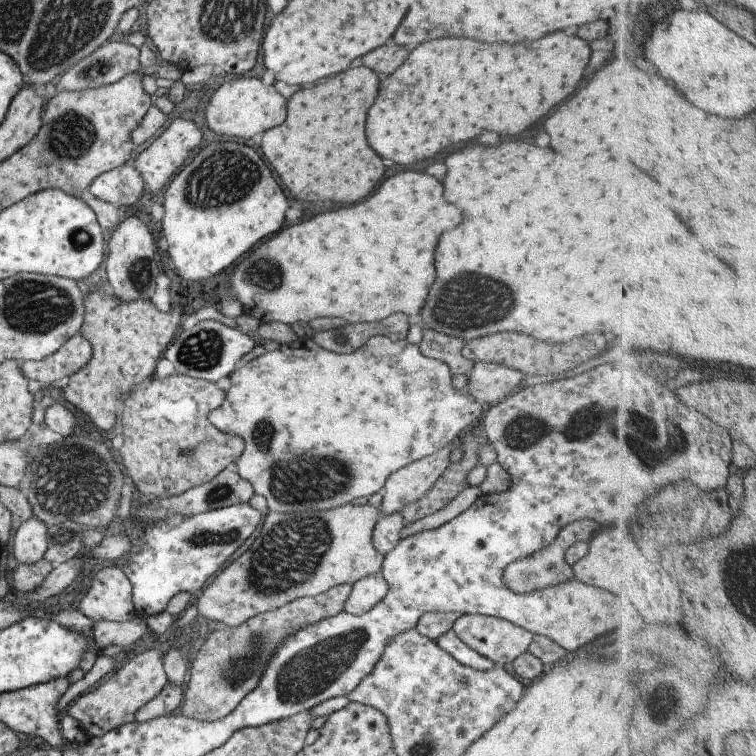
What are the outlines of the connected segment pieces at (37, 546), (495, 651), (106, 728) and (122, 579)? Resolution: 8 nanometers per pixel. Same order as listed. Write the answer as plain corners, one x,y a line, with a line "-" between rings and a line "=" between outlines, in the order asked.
32,516
16,528
11,539
11,554
19,564
35,564
43,559
47,542
46,527
=
467,613
456,618
451,630
471,650
493,661
497,666
512,662
514,658
517,658
520,654
527,651
527,647
534,637
532,632
519,628
502,618
=
166,645
158,650
143,651
138,656
134,655
118,671
111,671
94,690
83,693
71,701
65,712
79,722
81,730
89,738
105,734
119,725
132,723
135,721
135,712
157,696
167,681
162,665
165,648
=
117,565
104,567
93,576
91,587
78,604
79,610
93,621
130,621
138,614
134,611
131,594
132,586
125,573

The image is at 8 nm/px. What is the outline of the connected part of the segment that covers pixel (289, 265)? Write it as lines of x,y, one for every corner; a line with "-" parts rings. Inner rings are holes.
397,172
385,178
365,200
315,214
299,224
287,226
261,246
251,250
231,272
229,288
239,300
243,314
264,322
309,322
313,318
341,318
353,322
377,322
393,312
419,314
429,284
435,278
433,250
441,232
459,224
459,212
443,200
441,184
423,172

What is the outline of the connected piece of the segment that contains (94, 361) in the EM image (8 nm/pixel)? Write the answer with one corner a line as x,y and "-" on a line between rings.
97,289
82,299
84,306
84,321
79,334
91,345
89,362
70,377
67,387
62,390
67,405
77,408
81,414
88,416
98,429
109,430
117,423
122,402
140,382
147,380
154,372
155,364
162,357
166,346
180,328
182,310
179,305
170,305
169,310
161,312
150,300
122,301
115,295
107,294
103,289

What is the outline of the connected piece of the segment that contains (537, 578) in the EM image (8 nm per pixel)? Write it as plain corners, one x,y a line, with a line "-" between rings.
581,520
566,524
555,537
555,540
541,551
535,551
524,559
517,559
509,563
502,572
504,585
515,593
533,593
549,586
560,585
574,578
570,564
564,560
565,551
577,541
588,541
591,534
597,532
597,524
591,520

